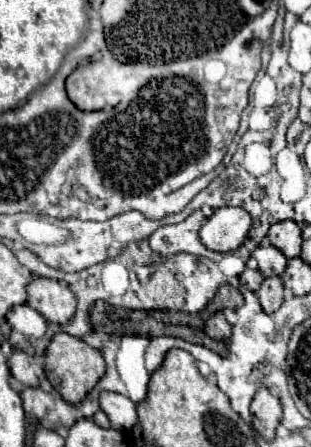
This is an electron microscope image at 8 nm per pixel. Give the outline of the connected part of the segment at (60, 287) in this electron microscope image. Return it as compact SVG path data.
M34 278L30 282L28 304L54 324L68 324L76 312L76 298L70 288L50 278Z

